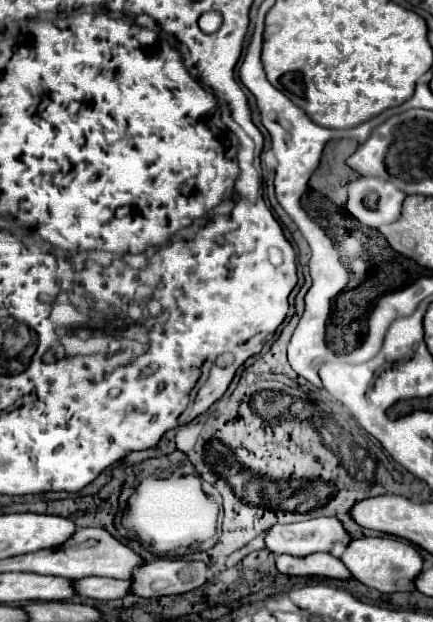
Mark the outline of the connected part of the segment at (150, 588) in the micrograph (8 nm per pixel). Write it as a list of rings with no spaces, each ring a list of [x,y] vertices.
[[[146,561],[134,571],[132,593],[140,597],[188,593],[206,583],[206,571],[202,561]]]

